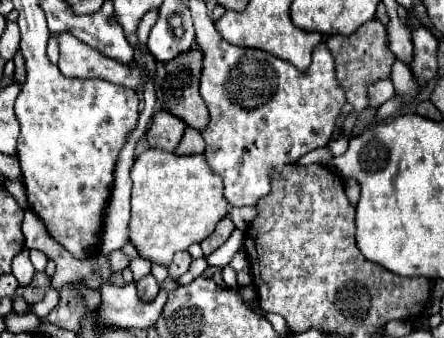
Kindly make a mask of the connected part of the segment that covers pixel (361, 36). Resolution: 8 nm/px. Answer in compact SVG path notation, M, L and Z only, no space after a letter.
M371 19L369 23L365 23L363 27L359 27L355 33L343 37L343 35L335 35L327 39L327 47L333 53L335 59L335 69L337 69L337 81L341 81L341 87L345 91L347 101L353 105L353 113L345 119L345 131L349 133L355 117L367 109L367 87L371 83L375 83L377 79L385 79L391 73L391 65L395 63L393 53L387 47L387 31L385 25L379 23L377 19Z

